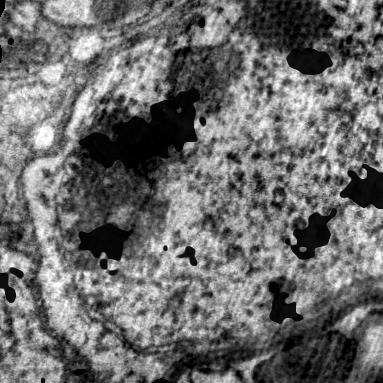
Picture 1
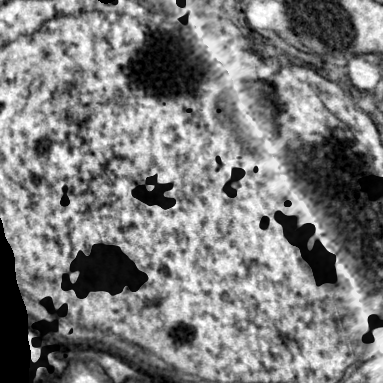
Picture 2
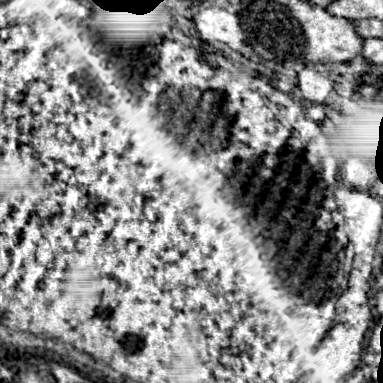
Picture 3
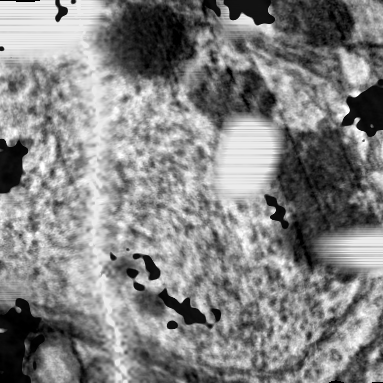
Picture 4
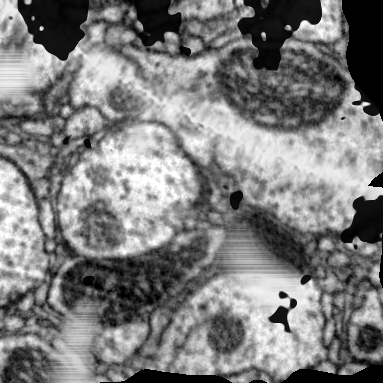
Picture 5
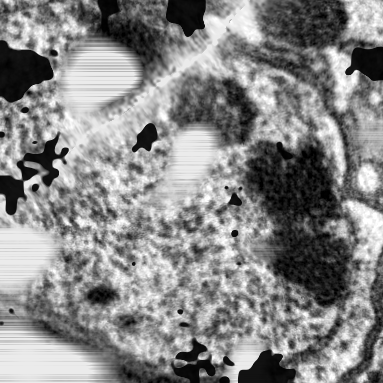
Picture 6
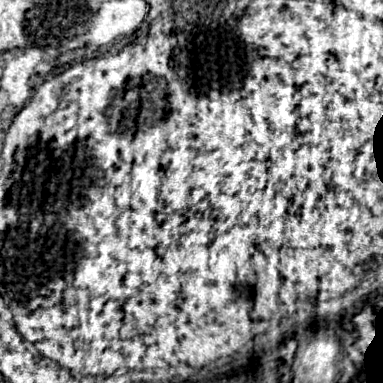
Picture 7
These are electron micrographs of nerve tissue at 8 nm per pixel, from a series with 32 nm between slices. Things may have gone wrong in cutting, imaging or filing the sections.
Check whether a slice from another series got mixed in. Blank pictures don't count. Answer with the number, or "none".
5

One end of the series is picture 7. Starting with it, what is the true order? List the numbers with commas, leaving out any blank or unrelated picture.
7, 6, 4, 3, 2, 1

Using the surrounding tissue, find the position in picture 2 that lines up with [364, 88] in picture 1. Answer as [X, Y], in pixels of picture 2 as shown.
[93, 137]

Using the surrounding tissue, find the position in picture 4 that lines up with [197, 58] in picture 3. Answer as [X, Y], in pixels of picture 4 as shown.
[226, 43]

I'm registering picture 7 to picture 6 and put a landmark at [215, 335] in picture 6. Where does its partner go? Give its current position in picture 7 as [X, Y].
[135, 337]

